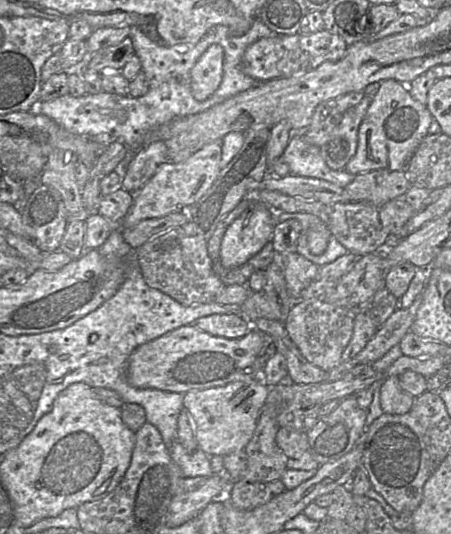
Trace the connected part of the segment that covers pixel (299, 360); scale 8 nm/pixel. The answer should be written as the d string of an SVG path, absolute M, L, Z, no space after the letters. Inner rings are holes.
M259 318L251 322L253 328L272 337L277 352L286 360L287 381L296 384L321 383L326 381L327 372L308 362L290 339L283 322Z

